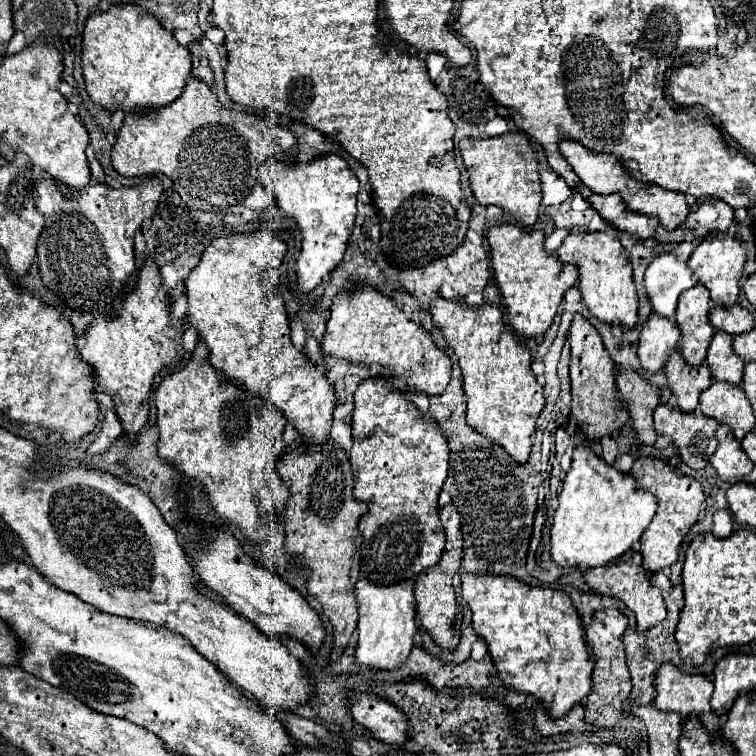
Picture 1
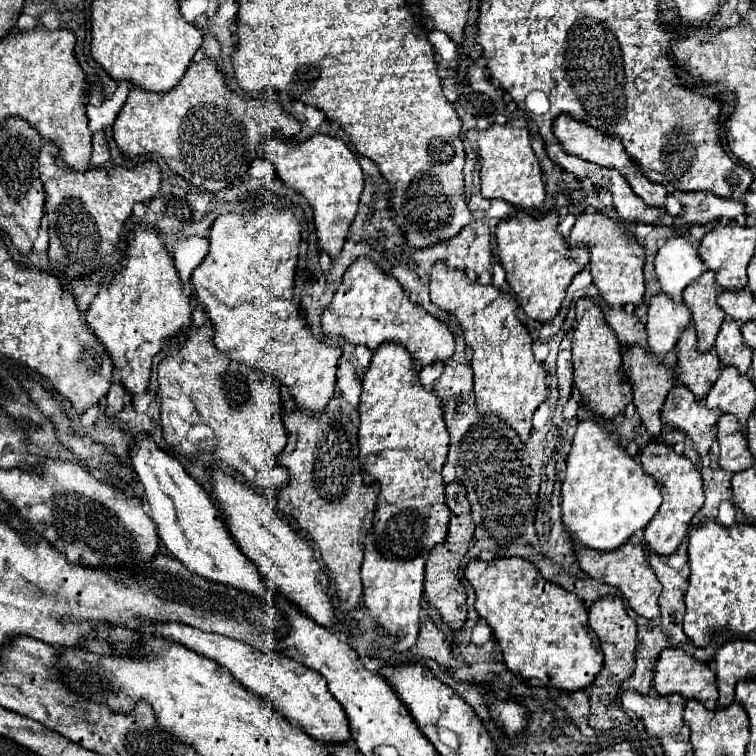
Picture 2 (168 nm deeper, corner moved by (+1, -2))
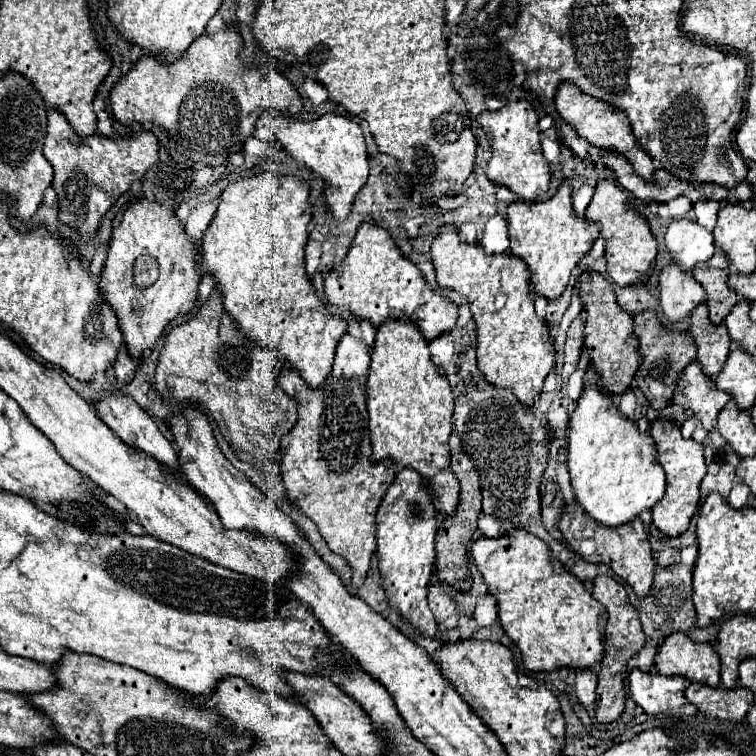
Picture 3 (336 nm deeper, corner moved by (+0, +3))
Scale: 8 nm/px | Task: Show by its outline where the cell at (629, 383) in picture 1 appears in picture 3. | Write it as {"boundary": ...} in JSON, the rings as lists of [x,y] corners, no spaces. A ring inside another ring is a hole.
{"boundary":[[[644,310],[634,316],[634,334],[640,340],[640,354],[642,354],[642,364],[636,372],[634,384],[644,392],[648,398],[650,406],[654,410],[662,410],[668,404],[668,398],[676,390],[678,374],[696,360],[696,344],[694,338],[690,338],[684,332],[676,332],[666,328],[654,310]]]}

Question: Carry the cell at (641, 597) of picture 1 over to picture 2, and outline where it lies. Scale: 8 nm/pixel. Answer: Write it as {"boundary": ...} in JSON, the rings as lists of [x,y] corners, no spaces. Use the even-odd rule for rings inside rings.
{"boundary":[[[633,535],[633,539],[629,539],[629,543],[625,543],[625,547],[619,547],[617,551],[609,551],[609,555],[601,555],[597,551],[585,551],[585,547],[579,547],[577,559],[579,559],[579,565],[585,575],[589,575],[591,579],[597,579],[601,583],[607,583],[611,587],[617,587],[625,595],[629,607],[637,615],[647,617],[647,619],[659,617],[659,603],[657,601],[659,601],[661,585],[645,559],[643,543],[639,537]]]}

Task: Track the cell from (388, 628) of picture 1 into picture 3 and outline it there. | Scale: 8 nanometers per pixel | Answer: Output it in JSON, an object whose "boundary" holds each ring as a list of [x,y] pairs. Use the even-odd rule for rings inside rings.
{"boundary":[[[402,468],[394,484],[388,488],[378,514],[376,514],[376,540],[378,540],[378,566],[384,580],[390,606],[398,608],[424,636],[436,636],[436,620],[426,604],[428,582],[436,558],[434,536],[438,530],[438,514],[434,514],[432,498],[416,470]]]}

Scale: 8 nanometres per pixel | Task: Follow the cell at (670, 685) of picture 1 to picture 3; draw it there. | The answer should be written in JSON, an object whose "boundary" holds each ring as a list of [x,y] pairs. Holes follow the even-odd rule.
{"boundary":[[[684,632],[670,634],[656,654],[660,674],[682,674],[692,682],[720,686],[720,658],[710,644],[696,644]]]}

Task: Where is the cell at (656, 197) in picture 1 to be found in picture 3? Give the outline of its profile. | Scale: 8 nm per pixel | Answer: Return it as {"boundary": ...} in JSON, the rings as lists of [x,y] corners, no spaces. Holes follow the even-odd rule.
{"boundary":[[[562,82],[558,86],[558,92],[556,92],[556,110],[558,114],[572,126],[576,126],[576,132],[578,136],[586,138],[590,144],[598,146],[598,148],[606,148],[606,150],[612,150],[612,152],[618,152],[618,154],[624,154],[630,164],[634,166],[636,174],[650,180],[652,174],[654,174],[654,164],[652,164],[652,158],[648,156],[648,152],[638,144],[636,136],[632,134],[632,126],[630,126],[630,120],[624,112],[620,112],[618,108],[614,108],[612,104],[606,104],[602,102],[600,98],[594,98],[590,94],[584,94],[576,84],[572,82]]]}

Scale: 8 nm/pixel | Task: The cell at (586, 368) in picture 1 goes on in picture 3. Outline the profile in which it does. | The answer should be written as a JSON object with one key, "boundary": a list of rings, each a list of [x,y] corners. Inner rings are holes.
{"boundary":[[[584,272],[580,276],[580,298],[588,314],[584,328],[584,344],[590,352],[592,366],[600,372],[600,382],[606,392],[622,394],[630,386],[642,362],[638,352],[638,338],[632,328],[632,316],[620,308],[610,282],[606,282],[604,276],[598,272]]]}

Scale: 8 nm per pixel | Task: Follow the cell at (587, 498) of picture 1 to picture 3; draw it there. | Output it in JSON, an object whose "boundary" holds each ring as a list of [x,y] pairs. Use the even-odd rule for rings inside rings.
{"boundary":[[[598,384],[584,386],[580,398],[576,400],[576,408],[570,416],[568,424],[568,468],[572,478],[572,488],[578,504],[600,524],[604,526],[620,526],[636,518],[642,510],[652,508],[666,490],[666,476],[658,462],[658,452],[654,446],[654,438],[650,434],[640,434],[636,422],[624,418],[616,408],[612,396],[604,392]]]}

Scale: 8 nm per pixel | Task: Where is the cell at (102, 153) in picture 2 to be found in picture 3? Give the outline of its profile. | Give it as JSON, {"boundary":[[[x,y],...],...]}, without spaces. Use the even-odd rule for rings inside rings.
{"boundary":[[[100,110],[98,112],[98,134],[100,136],[114,136],[114,130],[112,130],[112,118],[106,110]]]}

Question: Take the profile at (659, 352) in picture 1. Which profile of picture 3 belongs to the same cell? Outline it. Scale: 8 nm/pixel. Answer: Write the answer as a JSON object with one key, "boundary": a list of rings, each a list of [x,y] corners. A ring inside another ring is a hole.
{"boundary":[[[668,264],[660,272],[658,292],[664,318],[670,322],[688,316],[700,302],[706,300],[706,290],[698,286],[692,270],[682,270],[676,264]]]}

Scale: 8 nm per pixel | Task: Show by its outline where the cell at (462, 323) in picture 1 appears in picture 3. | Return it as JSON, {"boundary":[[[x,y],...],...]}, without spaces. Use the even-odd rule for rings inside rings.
{"boundary":[[[442,226],[438,236],[432,242],[432,262],[436,268],[436,278],[442,288],[450,288],[462,292],[476,320],[478,328],[478,366],[482,374],[494,386],[512,390],[524,406],[532,406],[534,398],[542,392],[542,384],[548,372],[554,368],[554,346],[550,340],[550,330],[544,320],[540,320],[534,312],[534,296],[530,286],[530,270],[526,262],[516,258],[510,252],[502,254],[486,254],[482,246],[468,244],[460,240],[460,232],[454,226]]]}

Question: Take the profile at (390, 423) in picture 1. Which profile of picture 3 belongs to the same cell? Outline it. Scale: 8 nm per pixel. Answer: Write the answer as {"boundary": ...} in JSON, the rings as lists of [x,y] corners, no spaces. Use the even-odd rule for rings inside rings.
{"boundary":[[[408,318],[386,320],[376,332],[372,364],[368,370],[368,412],[370,412],[370,460],[392,458],[404,468],[414,468],[430,484],[436,498],[436,512],[450,516],[456,510],[460,482],[450,470],[448,438],[452,430],[454,396],[444,372],[434,366],[428,340]]]}

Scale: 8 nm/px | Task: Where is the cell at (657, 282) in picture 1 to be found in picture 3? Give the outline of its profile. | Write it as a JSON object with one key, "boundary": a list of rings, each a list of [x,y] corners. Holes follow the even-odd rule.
{"boundary":[[[688,218],[674,220],[668,226],[666,246],[672,260],[684,270],[692,270],[694,264],[710,260],[716,252],[712,232]]]}

